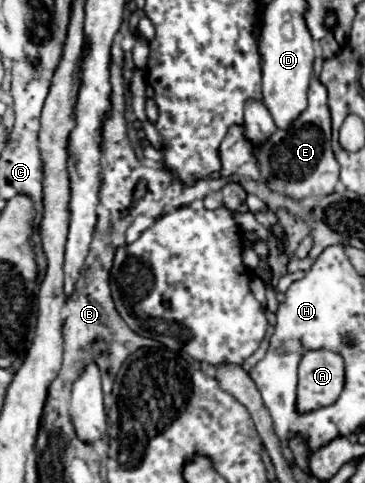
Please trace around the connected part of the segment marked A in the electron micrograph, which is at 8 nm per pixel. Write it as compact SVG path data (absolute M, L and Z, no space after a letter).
M313 350L301 358L297 408L309 412L333 404L345 386L343 358L329 350Z

